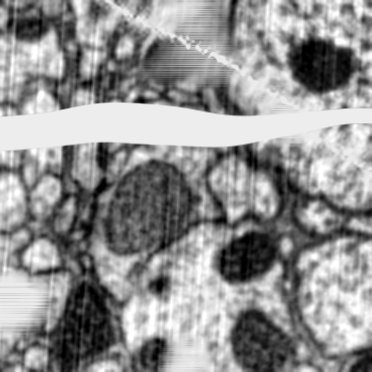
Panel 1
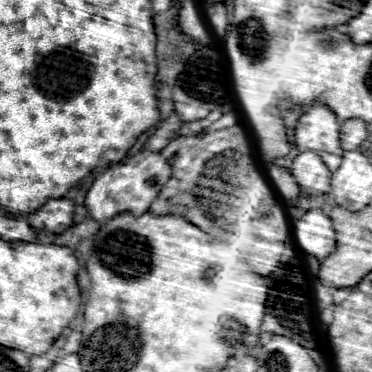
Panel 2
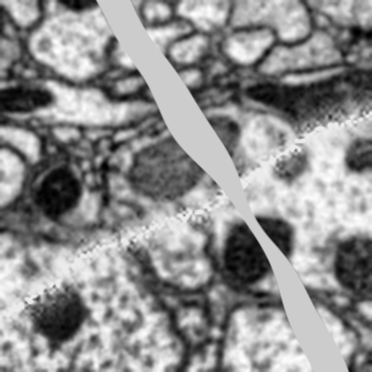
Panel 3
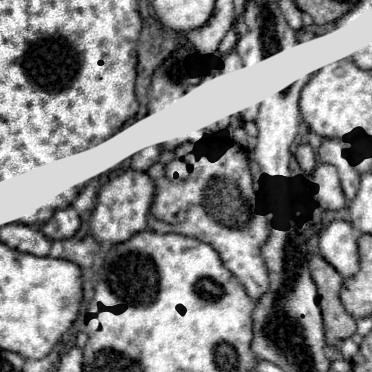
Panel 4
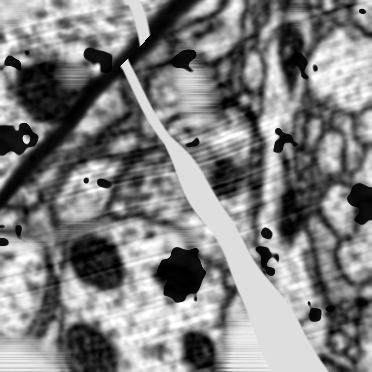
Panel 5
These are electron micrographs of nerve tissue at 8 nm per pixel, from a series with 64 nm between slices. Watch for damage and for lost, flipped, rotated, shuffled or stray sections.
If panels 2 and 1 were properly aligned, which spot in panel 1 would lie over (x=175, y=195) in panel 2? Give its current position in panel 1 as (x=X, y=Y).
(x=202, y=210)

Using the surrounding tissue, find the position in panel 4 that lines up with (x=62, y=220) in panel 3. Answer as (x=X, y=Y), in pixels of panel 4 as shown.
(x=153, y=77)

